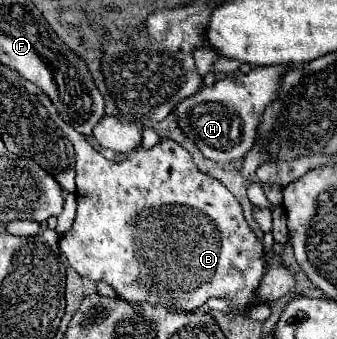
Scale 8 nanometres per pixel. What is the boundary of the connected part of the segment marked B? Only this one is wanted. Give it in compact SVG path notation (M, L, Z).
M41 98L41 102L55 124L69 136L77 156L77 216L71 230L61 236L59 246L79 276L95 284L109 284L117 296L129 304L163 304L183 312L195 312L209 298L229 300L239 310L251 304L253 292L265 274L267 256L263 244L247 226L239 202L219 180L199 172L189 152L173 140L161 140L149 150L139 146L135 150L137 154L123 162L111 162L103 158L83 134L59 118L49 98Z

